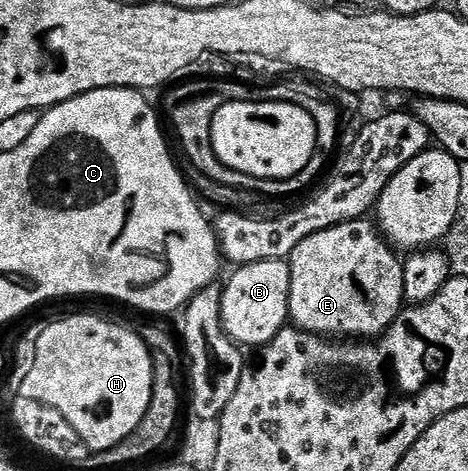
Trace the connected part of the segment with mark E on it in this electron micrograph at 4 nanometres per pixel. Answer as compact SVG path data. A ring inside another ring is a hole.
M368 220L343 222L322 232L308 234L306 240L292 247L288 316L299 329L325 336L355 336L360 340L372 340L383 334L399 316L405 305L404 264L399 257L396 259L397 251L389 245L385 235L373 223L372 226Z

